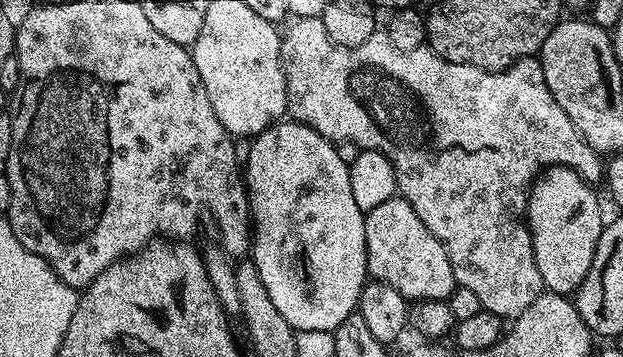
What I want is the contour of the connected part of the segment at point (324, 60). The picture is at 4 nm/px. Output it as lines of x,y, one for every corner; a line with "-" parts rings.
298,17
288,22
289,30
281,33
281,69
285,73
285,86
287,87
287,99
289,100
288,112
292,120
303,123
319,135
334,143
350,141
357,145
358,150
374,149
383,155
395,167
395,179
397,180
397,192
405,198
411,207
415,207
415,215
423,219
423,227
443,243
447,251
447,259
451,259
451,271
455,275
458,285
467,287
479,299
482,310
487,313
494,313
502,319
516,319
535,303
535,299
543,292
539,267
535,267
535,255
533,254
533,240
529,234
529,222
527,210
529,207
529,188
533,180
541,174
542,169
548,169
550,165
562,165
571,167
580,175
584,181
597,183
603,177
603,157
597,153
579,135
575,123
567,119
567,111
555,103
555,95
551,95
551,87
547,87
547,79
543,75
543,67
536,56
524,57
522,61
499,73
492,73
490,69
480,69
467,63
451,63
439,56
434,49
416,49
410,53
399,51
399,47
391,44
391,39
384,33
378,31
367,39
359,47
340,49
327,35
327,27
323,27
320,17

